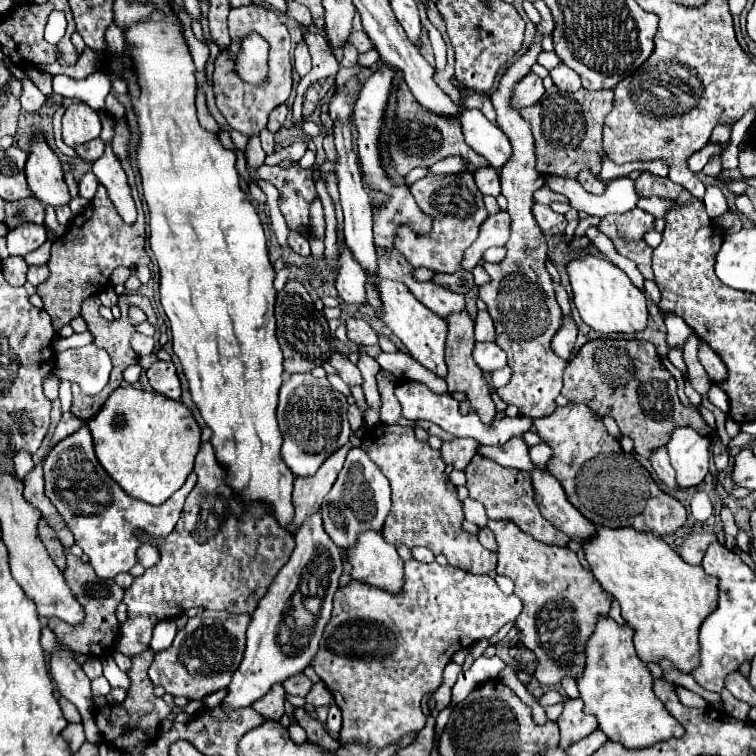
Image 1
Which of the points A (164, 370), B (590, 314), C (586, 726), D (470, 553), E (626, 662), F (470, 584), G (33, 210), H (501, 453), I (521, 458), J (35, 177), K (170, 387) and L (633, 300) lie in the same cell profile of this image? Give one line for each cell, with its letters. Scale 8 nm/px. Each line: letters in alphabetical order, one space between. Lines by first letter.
A K
B L
C
D
E
F
G
H I
J

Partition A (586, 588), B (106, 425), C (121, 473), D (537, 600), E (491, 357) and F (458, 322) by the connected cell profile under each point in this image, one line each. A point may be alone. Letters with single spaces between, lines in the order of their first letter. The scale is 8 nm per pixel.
A D
B C
E
F

